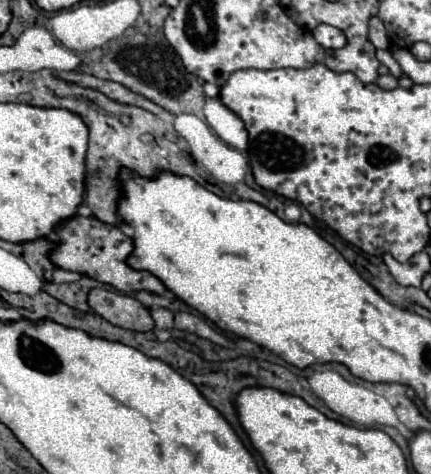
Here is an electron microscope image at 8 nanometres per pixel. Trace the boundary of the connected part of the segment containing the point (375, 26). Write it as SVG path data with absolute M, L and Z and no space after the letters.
M374 16L370 20L370 42L376 46L376 48L388 48L388 34L386 34L386 28L384 24Z

